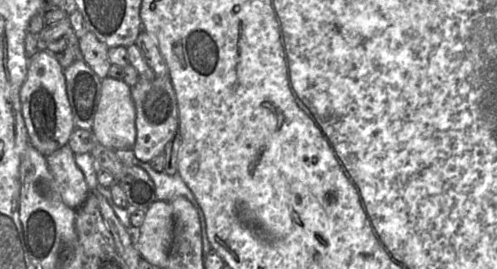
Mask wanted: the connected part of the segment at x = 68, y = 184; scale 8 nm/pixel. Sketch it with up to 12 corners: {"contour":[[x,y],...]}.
{"contour":[[67,144],[45,157],[63,203],[77,209],[91,191]]}

